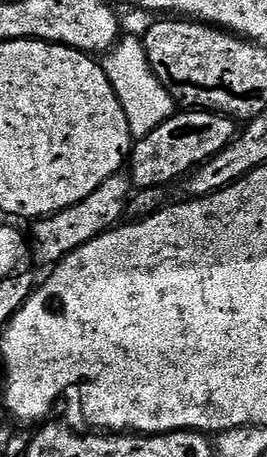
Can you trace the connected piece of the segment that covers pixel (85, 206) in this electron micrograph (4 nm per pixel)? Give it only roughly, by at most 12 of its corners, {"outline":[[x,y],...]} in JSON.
{"outline":[[117,174],[90,198],[37,219],[30,248],[55,266],[125,219],[134,185]]}

